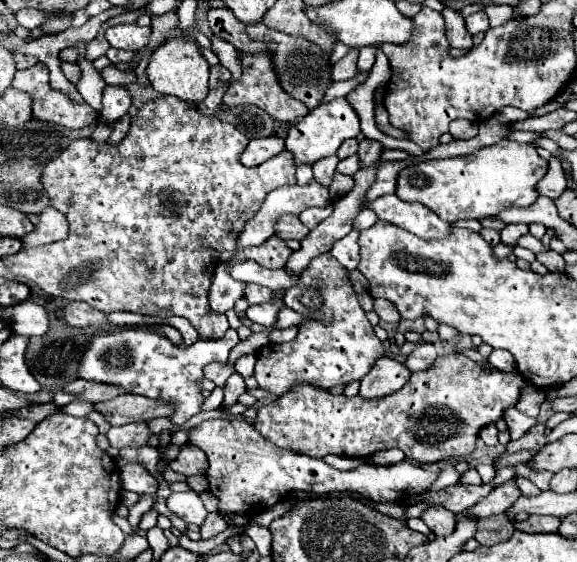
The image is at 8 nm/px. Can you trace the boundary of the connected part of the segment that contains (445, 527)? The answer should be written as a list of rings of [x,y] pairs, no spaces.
[[[427,507],[421,513],[423,523],[435,533],[435,535],[451,535],[451,531],[455,529],[455,515],[443,507]]]

